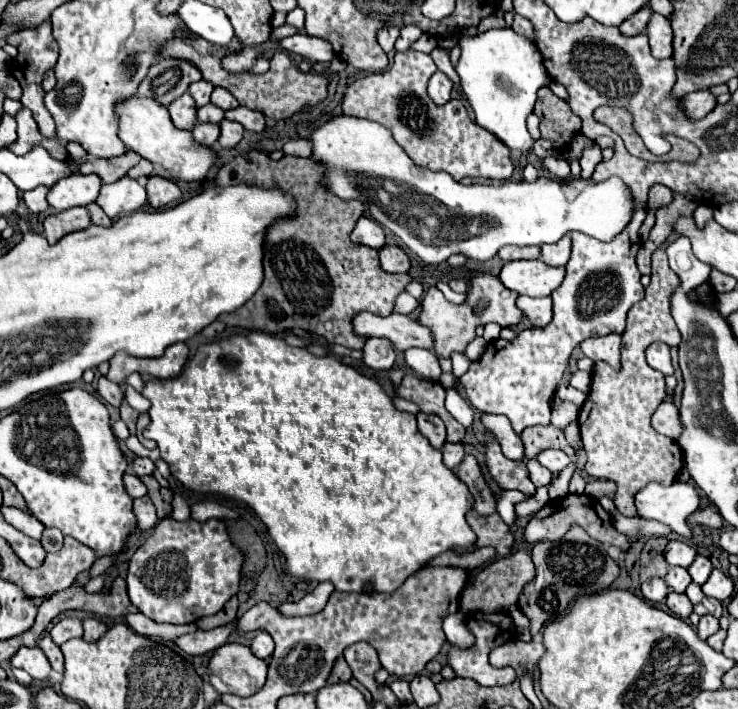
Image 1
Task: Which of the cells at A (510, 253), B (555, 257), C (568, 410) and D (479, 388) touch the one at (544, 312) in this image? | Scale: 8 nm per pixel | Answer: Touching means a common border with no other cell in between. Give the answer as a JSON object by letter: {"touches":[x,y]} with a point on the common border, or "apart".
{"A":"apart","B":"apart","C":"apart","D":{"touches":[552,315]}}

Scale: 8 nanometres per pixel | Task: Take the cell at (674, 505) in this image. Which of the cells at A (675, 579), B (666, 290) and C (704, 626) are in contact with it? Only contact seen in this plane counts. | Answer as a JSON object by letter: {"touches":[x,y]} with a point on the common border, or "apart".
{"A":"apart","B":{"touches":[645,486]},"C":"apart"}

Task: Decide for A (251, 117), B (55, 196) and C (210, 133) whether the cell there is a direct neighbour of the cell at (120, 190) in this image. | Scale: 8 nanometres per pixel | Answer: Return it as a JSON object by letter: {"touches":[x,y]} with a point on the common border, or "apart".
{"A":"apart","B":{"touches":[98,192]},"C":"apart"}

